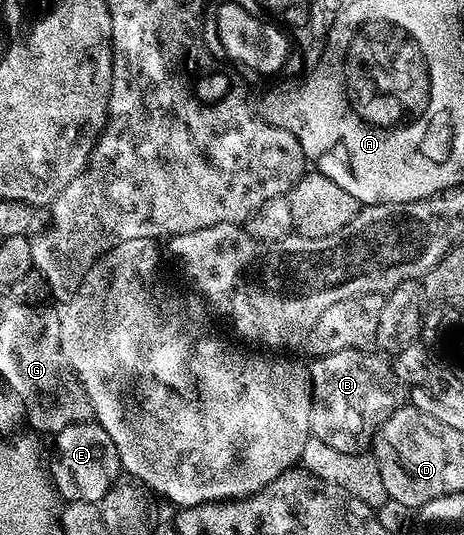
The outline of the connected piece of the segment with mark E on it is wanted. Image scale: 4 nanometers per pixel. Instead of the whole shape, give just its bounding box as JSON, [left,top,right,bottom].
[48,421,120,503]

